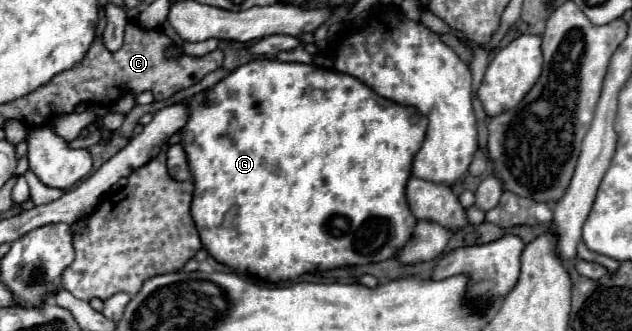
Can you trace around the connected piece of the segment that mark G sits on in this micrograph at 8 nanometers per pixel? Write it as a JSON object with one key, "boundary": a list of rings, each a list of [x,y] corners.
{"boundary":[[[258,58],[238,67],[212,89],[196,93],[190,101],[190,119],[186,127],[180,131],[182,145],[188,153],[188,163],[192,169],[194,181],[194,199],[192,199],[192,217],[204,249],[218,261],[232,267],[238,273],[250,273],[254,277],[266,279],[270,283],[286,283],[298,279],[308,267],[316,265],[322,271],[346,267],[346,265],[366,265],[394,257],[400,247],[410,239],[416,217],[412,215],[406,201],[406,183],[412,173],[412,159],[420,149],[426,135],[426,117],[416,107],[402,107],[390,99],[380,97],[368,85],[358,81],[352,75],[338,73],[336,69],[312,67],[306,63],[282,63],[275,58]]]}

